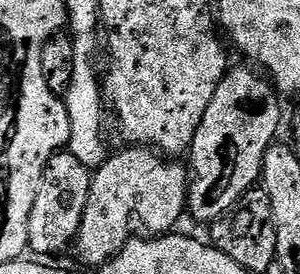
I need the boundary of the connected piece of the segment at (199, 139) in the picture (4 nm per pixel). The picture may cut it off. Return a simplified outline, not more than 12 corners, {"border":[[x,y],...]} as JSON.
{"border":[[230,69],[193,141],[187,210],[224,219],[262,181],[282,95]]}

